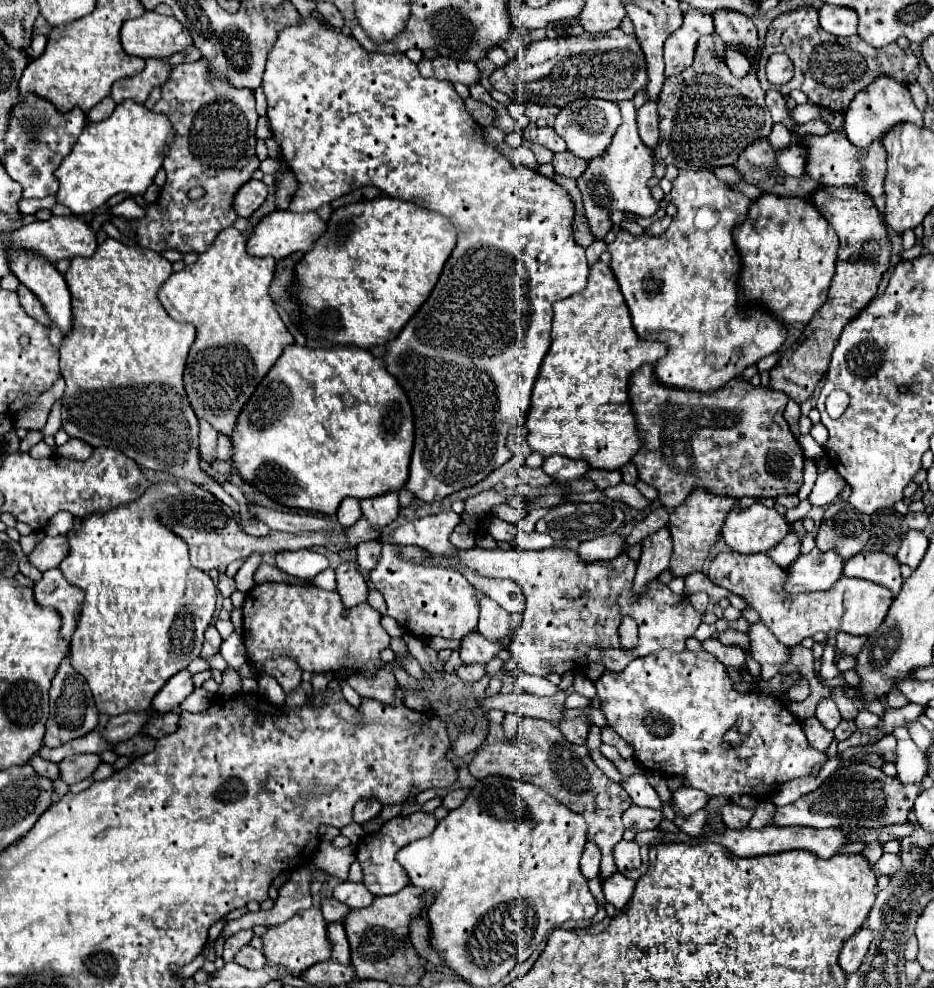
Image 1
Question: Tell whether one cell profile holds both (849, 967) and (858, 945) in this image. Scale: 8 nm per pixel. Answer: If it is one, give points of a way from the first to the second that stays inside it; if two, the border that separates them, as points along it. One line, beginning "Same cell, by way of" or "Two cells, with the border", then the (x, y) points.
Same cell, by way of (852, 964)

